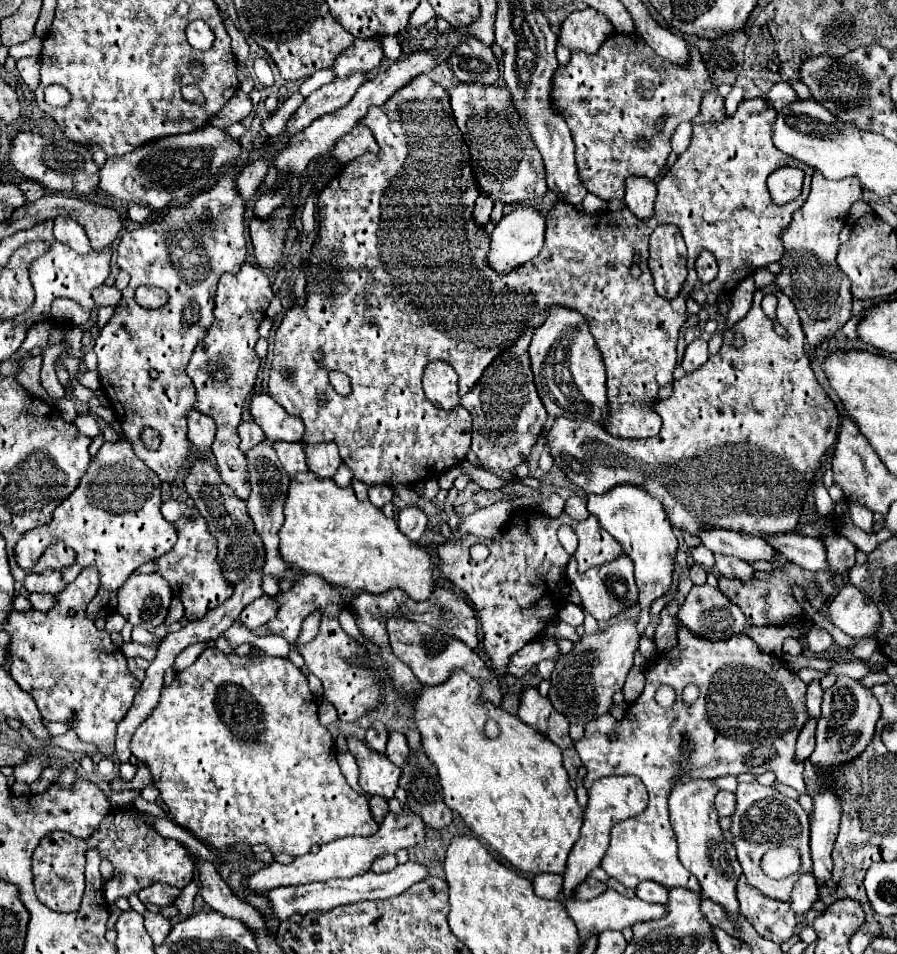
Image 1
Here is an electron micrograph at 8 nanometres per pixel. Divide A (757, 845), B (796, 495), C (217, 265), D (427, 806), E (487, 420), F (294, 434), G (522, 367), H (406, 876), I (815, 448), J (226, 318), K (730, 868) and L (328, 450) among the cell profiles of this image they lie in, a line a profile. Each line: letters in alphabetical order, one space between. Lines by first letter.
A
B I
C
D
E G
F
H
J
K
L

